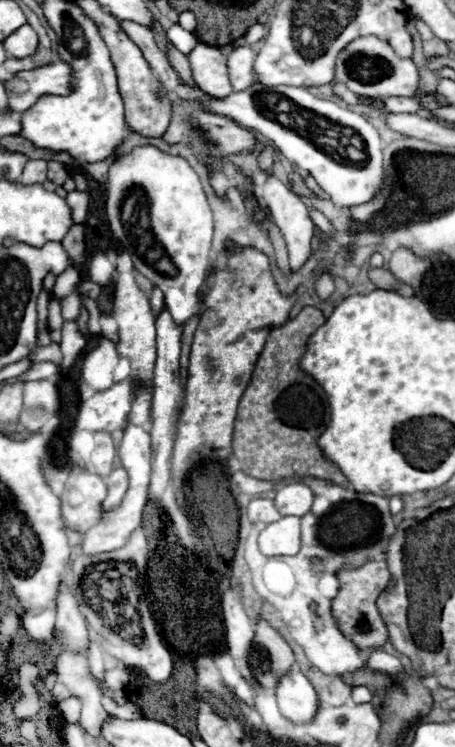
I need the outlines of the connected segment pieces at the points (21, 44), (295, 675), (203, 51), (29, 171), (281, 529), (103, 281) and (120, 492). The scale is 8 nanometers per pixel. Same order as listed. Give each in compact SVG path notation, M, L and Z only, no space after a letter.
M24 24L24 26L20 26L20 30L12 32L2 44L4 44L4 50L8 56L26 58L26 56L32 56L36 52L38 36L28 24Z
M292 668L276 686L280 712L292 722L310 722L318 710L318 694L310 680Z
M198 44L188 56L188 60L200 90L218 100L234 92L226 70L226 56L220 52L220 48Z
M28 160L20 174L20 184L42 184L46 180L46 160Z
M282 516L260 532L260 550L266 556L290 556L300 550L300 518Z
M98 254L90 262L88 278L100 286L106 286L112 280L112 272L114 272L114 266L110 264L110 260L106 260L104 254Z
M116 468L106 476L106 484L108 484L108 496L102 502L102 512L110 512L116 510L128 490L128 474L124 468Z

